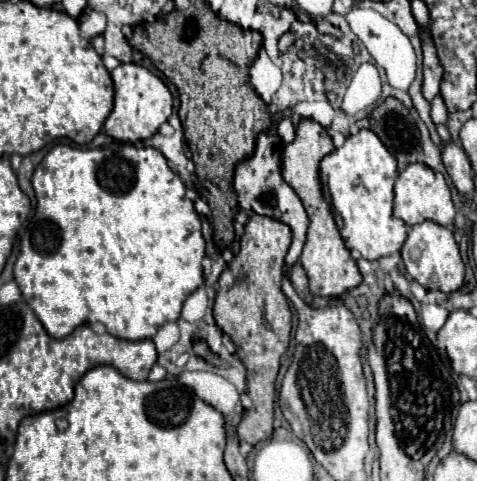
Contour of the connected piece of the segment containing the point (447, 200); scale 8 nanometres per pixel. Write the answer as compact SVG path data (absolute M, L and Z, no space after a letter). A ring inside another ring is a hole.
M408 164L394 184L394 216L404 220L408 226L420 224L424 220L432 220L442 226L450 226L454 220L454 204L450 196L450 188L440 172L434 172L426 164Z

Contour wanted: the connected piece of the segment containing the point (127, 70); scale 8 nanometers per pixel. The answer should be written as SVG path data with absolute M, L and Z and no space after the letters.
M134 62L120 64L112 70L114 80L114 108L110 116L104 122L104 130L108 136L120 142L138 142L154 136L158 128L170 118L172 114L172 94L168 86L154 76L144 66L138 66Z

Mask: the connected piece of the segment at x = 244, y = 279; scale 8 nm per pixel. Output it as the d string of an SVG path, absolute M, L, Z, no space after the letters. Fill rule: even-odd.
M252 216L246 224L244 236L240 238L240 252L234 256L234 260L228 264L228 268L220 274L220 290L216 292L214 300L214 320L222 332L226 332L232 342L236 344L236 356L244 362L248 370L248 396L252 398L252 408L248 410L248 416L242 418L238 424L238 436L240 440L246 440L248 444L258 444L260 440L268 440L272 434L272 420L274 420L274 394L276 394L276 376L280 368L280 356L288 350L290 342L290 306L288 300L280 288L282 282L282 266L284 266L284 256L288 252L292 240L290 228L274 218L268 216Z

